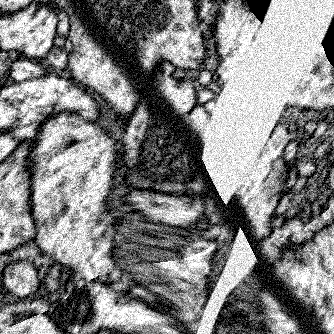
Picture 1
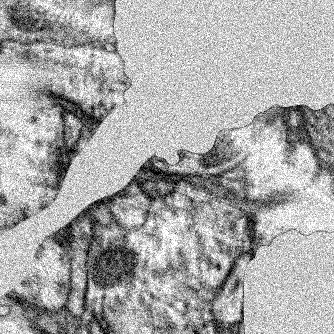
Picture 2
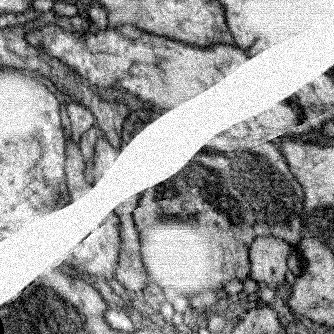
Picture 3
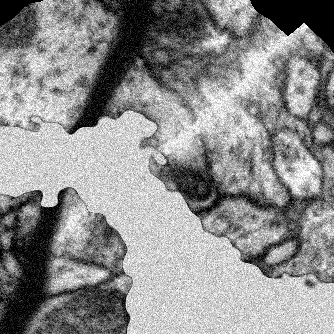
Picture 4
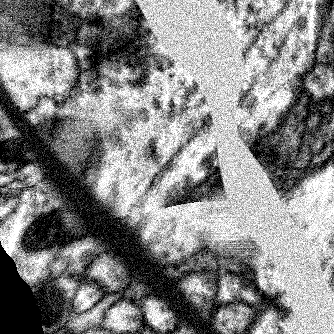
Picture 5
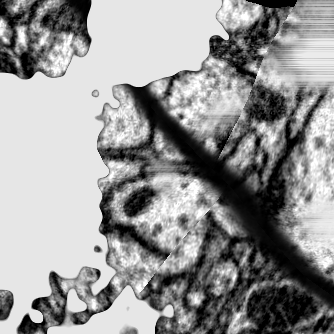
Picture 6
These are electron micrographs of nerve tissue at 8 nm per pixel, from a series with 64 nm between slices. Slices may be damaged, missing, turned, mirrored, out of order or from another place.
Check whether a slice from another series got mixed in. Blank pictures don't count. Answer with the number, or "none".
5

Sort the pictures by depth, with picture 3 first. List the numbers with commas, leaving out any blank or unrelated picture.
3, 1, 6, 4, 2

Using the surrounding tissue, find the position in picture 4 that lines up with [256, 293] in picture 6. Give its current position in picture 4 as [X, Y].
[186, 42]

